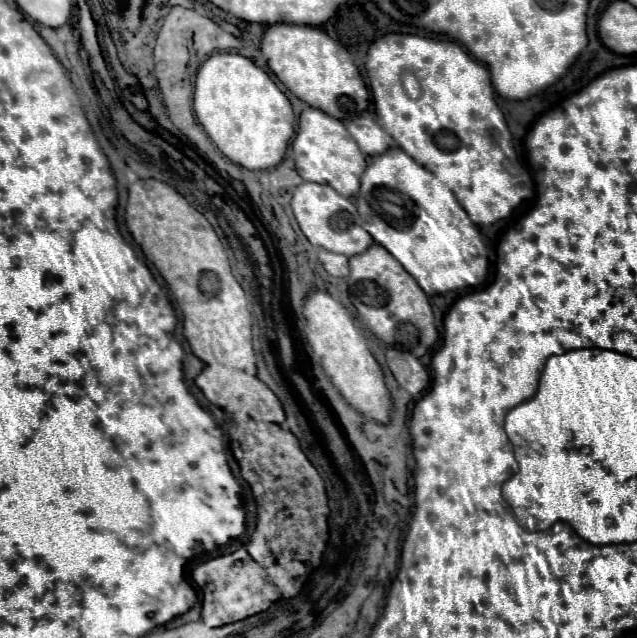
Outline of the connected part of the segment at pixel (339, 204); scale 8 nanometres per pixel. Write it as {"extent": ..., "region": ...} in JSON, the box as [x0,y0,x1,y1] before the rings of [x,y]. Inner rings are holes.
{"extent":[291,182,373,258],"region":[[[313,182],[299,184],[293,192],[291,208],[299,222],[299,228],[313,246],[321,246],[329,252],[343,254],[349,258],[365,252],[373,244],[371,234],[365,232],[359,224],[355,224],[355,220],[359,218],[355,204],[345,196],[341,196],[339,192],[335,192],[329,184],[313,184]]]}

